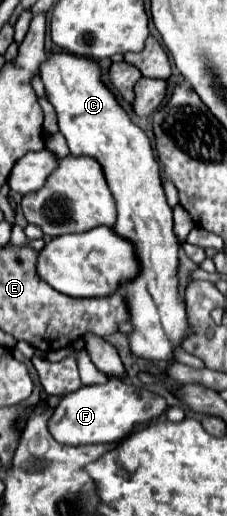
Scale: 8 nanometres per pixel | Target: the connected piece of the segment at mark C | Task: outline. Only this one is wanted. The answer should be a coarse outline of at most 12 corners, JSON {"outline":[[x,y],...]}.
{"outline":[[97,60],[39,72],[71,154],[103,166],[113,230],[141,274],[121,286],[131,352],[169,360],[187,334],[179,240],[145,132]]}

